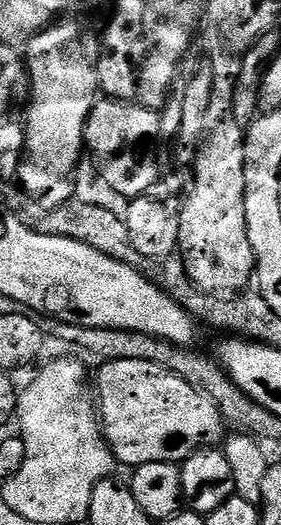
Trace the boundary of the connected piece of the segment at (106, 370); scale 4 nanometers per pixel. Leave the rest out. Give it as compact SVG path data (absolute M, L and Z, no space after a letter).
M138 359L106 361L94 377L94 397L98 402L98 416L104 440L108 442L112 456L127 467L146 463L182 463L198 449L216 447L225 440L226 422L216 404L202 395L186 379L158 367L154 363L142 363Z

